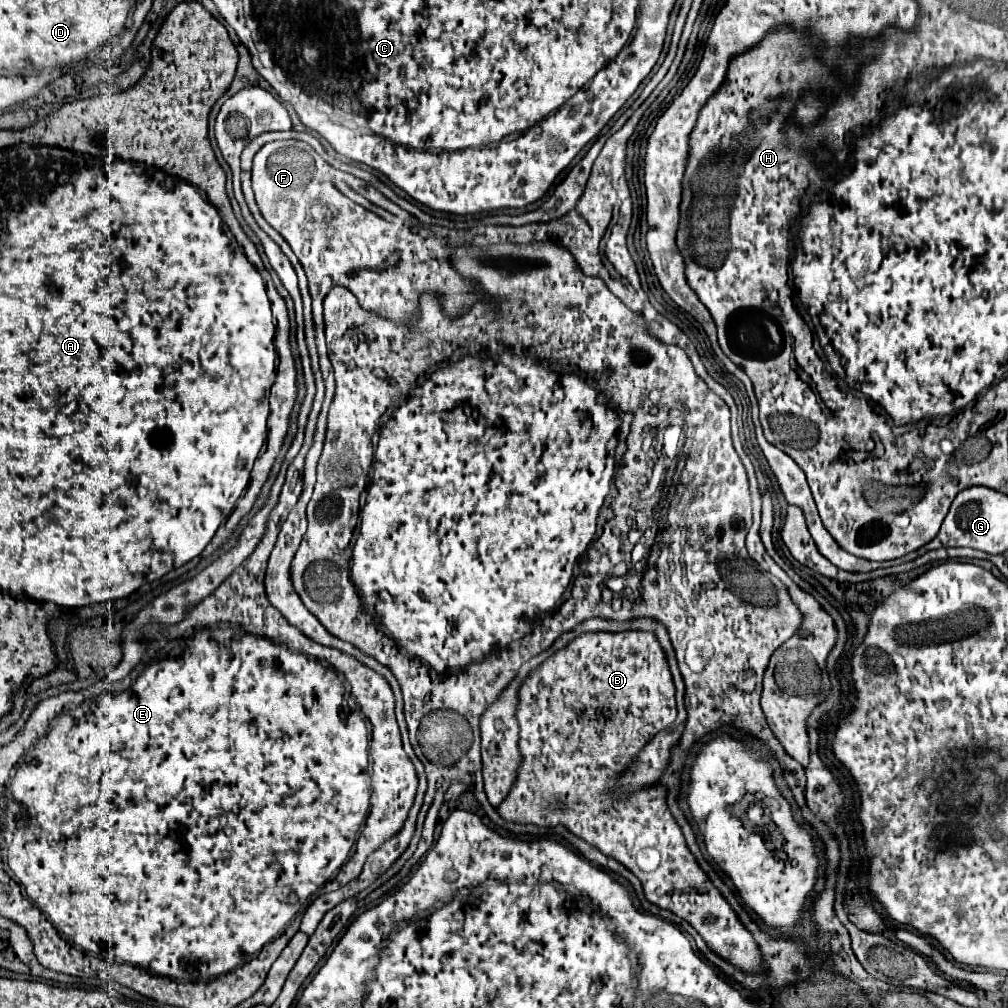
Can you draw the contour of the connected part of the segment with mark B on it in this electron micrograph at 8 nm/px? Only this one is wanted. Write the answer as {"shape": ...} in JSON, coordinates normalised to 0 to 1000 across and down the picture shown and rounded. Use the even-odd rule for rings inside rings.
{"shape":[[[636,626],[574,630],[561,644],[547,650],[537,662],[533,662],[515,686],[513,713],[517,719],[515,739],[519,759],[505,793],[501,793],[493,805],[503,814],[531,816],[541,820],[559,816],[572,830],[588,836],[600,848],[610,850],[624,864],[628,864],[638,876],[640,890],[686,916],[711,947],[727,957],[733,957],[737,963],[755,963],[757,953],[751,936],[747,934],[745,926],[737,922],[735,914],[731,914],[729,904],[705,878],[703,870],[695,864],[689,850],[682,842],[678,826],[662,803],[660,783],[654,779],[644,779],[630,789],[620,791],[620,795],[608,795],[604,791],[608,771],[612,771],[612,767],[616,767],[616,763],[628,755],[632,743],[636,743],[644,731],[664,721],[668,711],[672,711],[668,674],[660,650],[656,648],[656,642],[648,630]]]}

